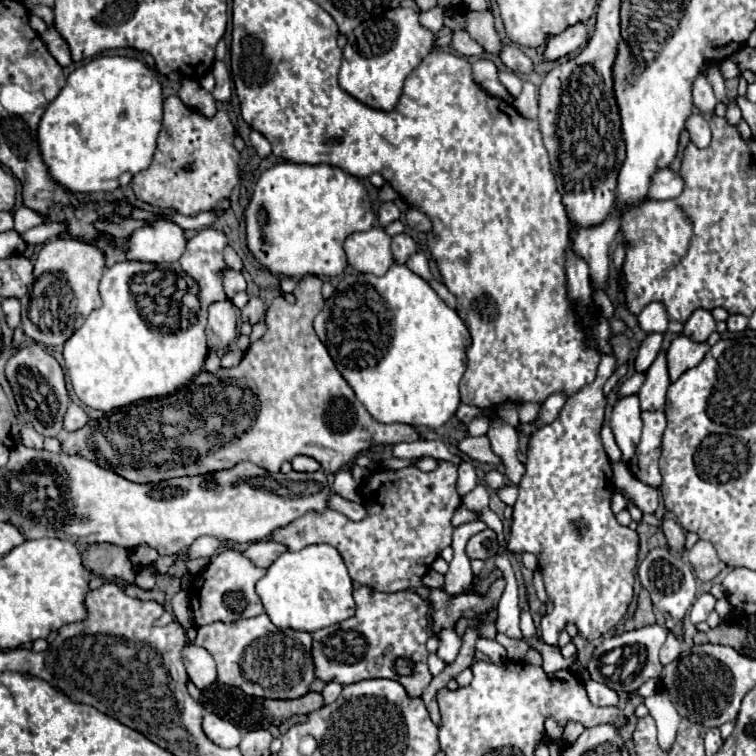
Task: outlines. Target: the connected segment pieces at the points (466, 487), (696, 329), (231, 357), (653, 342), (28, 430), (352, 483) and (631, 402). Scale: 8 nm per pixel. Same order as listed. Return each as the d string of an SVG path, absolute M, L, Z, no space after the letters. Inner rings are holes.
M464 460L464 462L458 466L458 484L456 484L458 494L460 494L460 496L468 494L476 484L478 484L476 470L474 470L474 466L472 466L468 460Z
M696 310L684 324L684 334L694 338L694 342L706 342L714 330L716 322L708 310Z
M230 350L230 352L226 352L224 356L222 356L222 366L224 368L232 368L232 366L238 366L240 364L240 360L244 358L244 350Z
M658 332L658 334L648 334L648 338L640 344L640 350L638 350L638 356L634 362L638 372L646 372L650 368L650 364L656 360L656 356L660 352L662 340L664 340L664 334Z
M26 424L26 426L22 428L22 442L24 442L28 448L38 448L38 450L42 450L44 436L38 434L30 424Z
M338 470L336 474L336 480L334 480L334 492L338 492L340 496L352 500L352 502L360 502L360 486L358 482L352 478L352 474L348 470Z
M636 394L624 396L616 402L610 418L612 432L616 436L616 442L622 450L624 462L628 462L634 456L634 450L640 442L640 432L642 432L642 418L640 418L640 400Z

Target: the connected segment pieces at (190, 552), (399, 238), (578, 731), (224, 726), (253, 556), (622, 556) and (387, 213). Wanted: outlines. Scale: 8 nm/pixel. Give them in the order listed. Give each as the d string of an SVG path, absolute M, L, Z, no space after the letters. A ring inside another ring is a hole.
M202 536L202 538L196 538L194 544L184 552L184 556L190 560L190 558L210 558L216 550L220 548L220 540L216 538L210 538L210 536Z
M408 234L392 236L392 254L394 254L394 260L406 262L406 258L410 254L414 254L414 252L416 252L416 244L414 244L414 240Z
M569 722L563 730L563 739L567 741L567 743L573 743L576 739L582 734L584 731L584 726L577 722Z
M212 712L204 714L204 718L202 718L202 730L204 730L204 734L214 744L218 744L222 748L234 748L242 740L242 734L240 734L240 730L234 724L222 720L220 716L216 716Z
M262 540L262 542L250 544L242 554L246 554L246 558L250 558L250 562L254 562L258 568L268 568L282 552L286 552L282 544Z
M604 354L598 366L596 380L573 395L573 405L564 405L560 416L552 424L542 426L538 432L530 436L526 454L526 474L518 484L520 490L518 500L514 504L512 532L506 550L532 552L538 558L540 572L546 584L546 594L554 604L554 610L542 618L540 626L542 638L548 644L556 644L558 632L566 622L578 624L578 628L582 628L582 622L578 622L574 616L586 616L588 640L600 638L624 618L634 598L634 570L638 562L636 556L640 550L640 538L628 526L618 524L614 512L610 510L610 498L614 494L612 466L600 440L606 410L604 384L612 376L614 368L616 356Z
M392 202L380 204L380 208L378 208L378 222L382 226L388 226L392 220L398 220L398 218L400 218L400 210Z

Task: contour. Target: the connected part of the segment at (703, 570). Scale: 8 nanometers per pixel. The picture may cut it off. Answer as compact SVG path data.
M698 540L694 544L694 548L688 552L688 560L690 560L698 580L712 580L724 568L724 564L718 558L714 546L710 542L706 542L706 540Z

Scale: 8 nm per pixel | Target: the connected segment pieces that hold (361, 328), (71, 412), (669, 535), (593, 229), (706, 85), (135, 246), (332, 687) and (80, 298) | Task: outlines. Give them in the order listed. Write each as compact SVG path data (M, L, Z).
M392 264L384 276L344 276L334 294L326 300L322 312L314 318L314 330L328 348L338 372L354 388L356 398L378 422L440 428L454 416L460 404L458 384L466 370L470 332L456 310L448 308L430 284L404 264Z
M70 402L68 410L64 414L64 430L74 432L74 430L78 430L78 428L82 428L86 424L88 424L88 414L78 404Z
M664 520L662 522L662 532L666 534L666 540L668 540L668 548L670 550L676 550L676 552L682 552L684 550L686 536L684 536L684 530L676 522Z
M612 210L610 218L606 218L602 226L588 226L586 230L580 230L572 244L574 252L588 262L592 282L600 290L608 288L608 276L610 276L608 250L618 230L620 230L620 218Z
M698 76L694 82L694 106L706 114L706 112L714 112L714 106L718 104L714 90L710 86L710 82L706 80L706 76Z
M154 222L134 230L126 242L126 258L138 262L176 262L186 248L184 230L174 222Z
M328 682L328 684L324 686L324 690L322 690L324 702L326 702L326 704L334 702L334 700L340 696L340 692L342 692L342 686L340 686L338 682Z
M56 238L56 240L46 242L42 246L42 250L38 252L38 258L34 264L36 282L32 286L32 298L28 304L24 302L24 308L22 308L22 324L24 324L26 336L46 348L64 344L76 332L76 326L80 328L84 324L86 316L94 308L102 306L100 294L98 294L98 282L104 274L104 268L106 268L106 256L96 244L88 244L88 242L76 240L76 238Z

